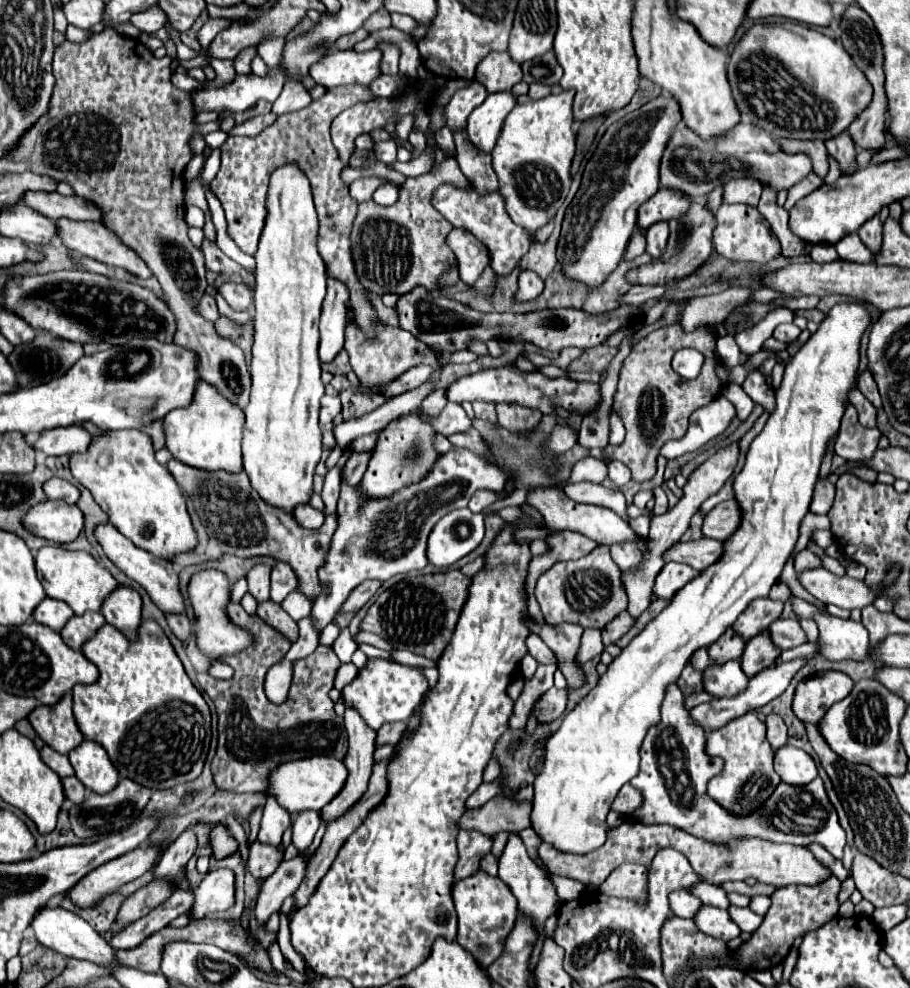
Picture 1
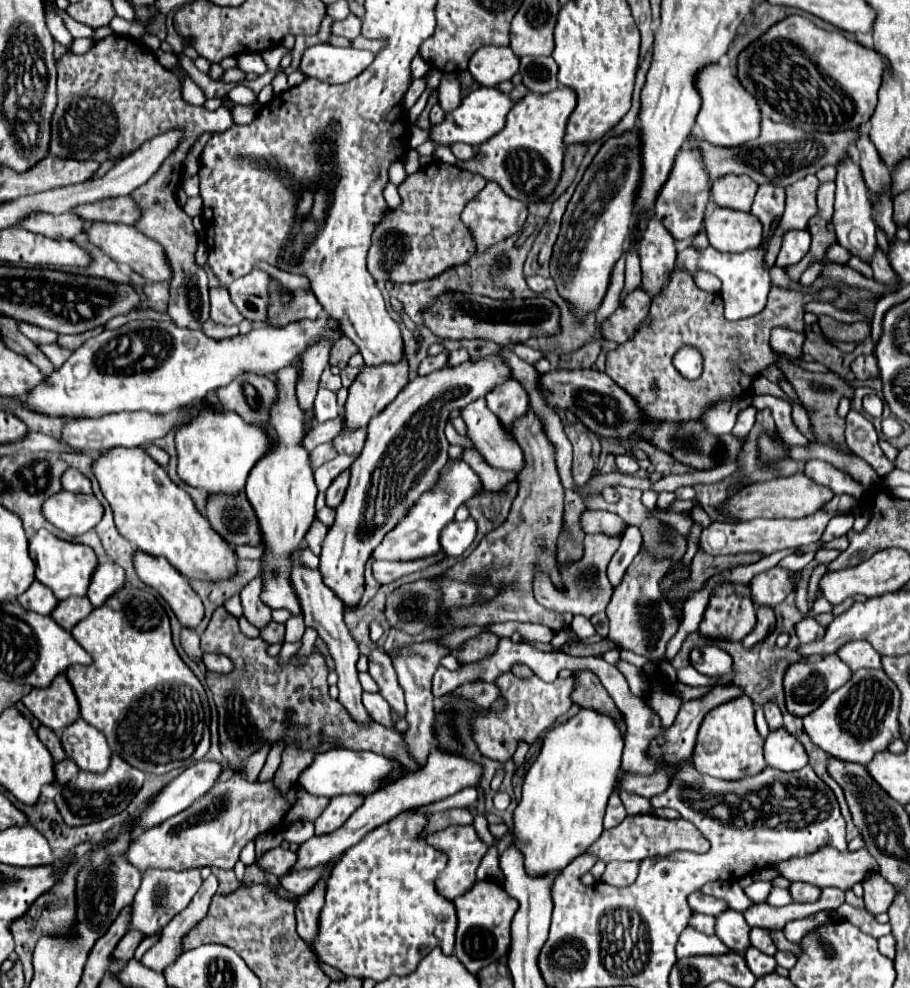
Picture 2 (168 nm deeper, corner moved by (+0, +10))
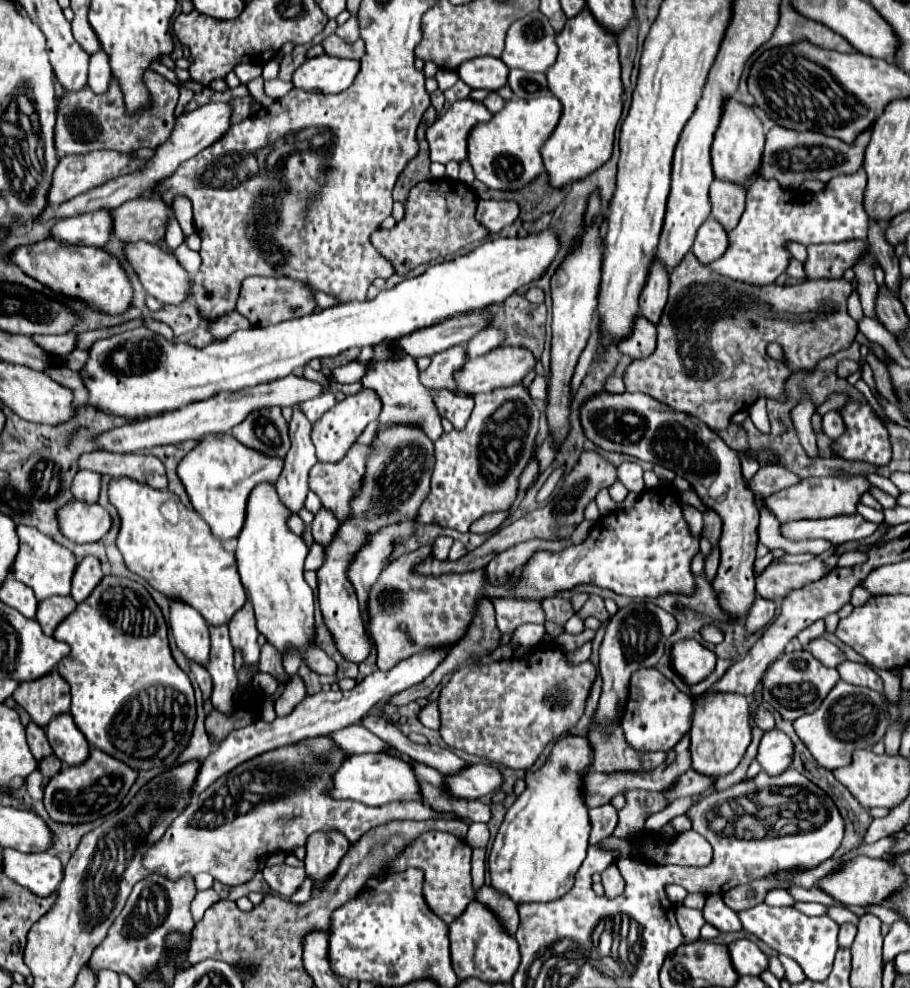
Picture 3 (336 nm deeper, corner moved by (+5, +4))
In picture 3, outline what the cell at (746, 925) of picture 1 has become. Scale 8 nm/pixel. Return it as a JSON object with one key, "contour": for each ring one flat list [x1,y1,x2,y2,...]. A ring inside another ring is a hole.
{"contour":[[840,906,840,908,828,908,828,916,830,916,836,924,846,924,846,922,856,924,856,922,858,922,856,914,852,914,852,912,850,912,848,908,844,908,844,906]]}

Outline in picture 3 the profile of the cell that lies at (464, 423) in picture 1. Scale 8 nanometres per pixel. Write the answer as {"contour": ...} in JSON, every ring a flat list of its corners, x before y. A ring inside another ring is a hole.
{"contour":[[522,384,492,390,486,394,474,396,476,406,468,420,468,424,462,430,444,432,434,442,434,470,432,470,432,484,430,494,422,502,418,510,418,520,422,524,438,524,444,528,452,528,458,532,468,532,470,524,478,518,494,512,506,512,512,508,516,500,516,492,520,486,520,474,526,468,526,464,532,460,534,454,534,438,538,434,538,420,540,410,532,402,528,390]]}

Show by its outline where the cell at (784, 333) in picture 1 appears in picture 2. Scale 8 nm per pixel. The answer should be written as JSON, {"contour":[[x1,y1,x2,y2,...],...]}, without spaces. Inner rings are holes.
{"contour":[[773,328,771,330,771,348,779,354,789,354,791,358,799,358,801,356,801,344,803,344,805,336,801,332,795,330,787,330,787,328]]}

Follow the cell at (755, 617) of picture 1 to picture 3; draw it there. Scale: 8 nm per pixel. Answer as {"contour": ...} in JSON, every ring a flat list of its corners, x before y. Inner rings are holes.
{"contour":[[812,560,808,564,770,564,760,576,756,576,756,594,766,600,782,600,790,590,802,588,830,572,824,560]]}

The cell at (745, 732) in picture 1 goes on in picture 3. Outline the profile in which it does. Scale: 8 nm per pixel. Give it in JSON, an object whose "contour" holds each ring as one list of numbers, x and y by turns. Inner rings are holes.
{"contour":[[704,692,702,696,692,696,692,730,690,730,690,752,692,766,696,772,706,776,724,776,732,772,744,758,746,748,752,740,750,728,750,702,742,694,734,692]]}

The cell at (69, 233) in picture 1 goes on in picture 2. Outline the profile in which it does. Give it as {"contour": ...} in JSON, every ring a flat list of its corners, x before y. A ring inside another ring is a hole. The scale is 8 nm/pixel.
{"contour":[[91,222,87,226,87,238,91,244,95,244,97,248,101,248,109,258,113,258,117,264,127,264,131,270,135,270,137,274,141,274,143,278,147,278,149,282,167,282,171,278,171,268,167,264,167,258,163,254,163,248,153,242,151,238,147,238,145,234,137,232,135,226,125,226,125,224,99,224,99,222]]}

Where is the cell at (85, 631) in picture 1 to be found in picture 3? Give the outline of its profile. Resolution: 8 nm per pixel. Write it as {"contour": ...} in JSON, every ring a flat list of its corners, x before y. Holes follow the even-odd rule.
{"contour":[[66,596,66,598,46,598,46,602,38,602,36,610,36,622,42,626,42,632,46,636,52,636,56,626,70,614,74,612,76,602]]}

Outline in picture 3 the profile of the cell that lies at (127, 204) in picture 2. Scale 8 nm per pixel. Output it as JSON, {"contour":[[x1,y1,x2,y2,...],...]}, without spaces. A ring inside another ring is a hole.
{"contour":[[134,198,112,210,114,236,122,242,150,242,158,244,166,236,170,210,162,200]]}

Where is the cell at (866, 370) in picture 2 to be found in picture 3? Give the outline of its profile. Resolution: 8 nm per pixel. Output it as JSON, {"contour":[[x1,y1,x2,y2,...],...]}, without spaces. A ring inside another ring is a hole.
{"contour":[[842,360,842,362,838,362,838,366,836,366,836,374,838,374,840,378,848,378,850,374,856,372,856,368,858,368,858,362,854,362,854,360]]}

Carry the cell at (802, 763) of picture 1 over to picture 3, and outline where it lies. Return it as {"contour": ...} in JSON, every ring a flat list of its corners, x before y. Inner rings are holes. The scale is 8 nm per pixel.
{"contour":[[774,728,764,732,758,746,756,760,760,762,764,772,776,776,776,774,782,774,786,768,790,768,792,754,794,754,792,740,782,730]]}

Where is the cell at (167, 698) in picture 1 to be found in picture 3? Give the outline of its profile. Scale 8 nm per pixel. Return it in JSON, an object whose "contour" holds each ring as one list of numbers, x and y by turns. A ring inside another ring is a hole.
{"contour":[[104,576,98,586,92,590,92,594,86,598,86,602,78,604,78,610,74,610,74,614,70,614,70,618,66,618,66,622,58,624,58,630,52,634,56,640,66,642,70,646,70,654,66,658,62,658,62,662,58,664,58,672,62,678,66,678,66,682,72,688,72,706,70,706,70,714,78,726,78,730,86,736,86,740,92,746,98,746,102,752,118,758,120,762,128,764,134,770,150,770,150,768,158,768,158,766,174,766,178,754,186,748,190,736,192,736,192,728,194,728,194,718,196,718,196,704,194,704,194,690,190,684,188,674,174,662,170,648,168,648,168,636,166,636,168,628,164,622,164,616,158,608,158,604,152,600,150,592,124,576]]}

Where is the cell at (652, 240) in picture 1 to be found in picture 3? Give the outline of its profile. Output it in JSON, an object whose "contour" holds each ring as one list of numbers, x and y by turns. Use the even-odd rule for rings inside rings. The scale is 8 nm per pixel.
{"contour":[[654,260,650,266,646,288,640,294,640,314,648,318,652,324,658,324,666,300,668,300,668,272,664,266,658,264,658,260]]}

